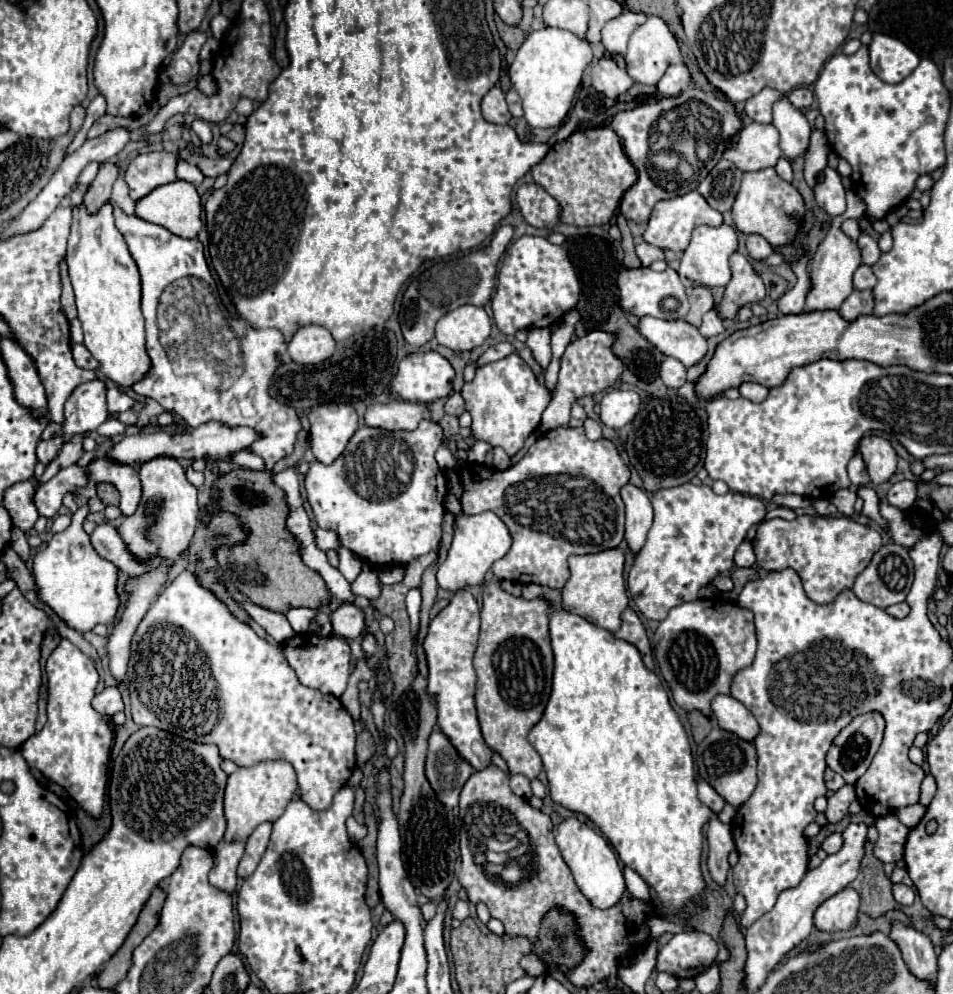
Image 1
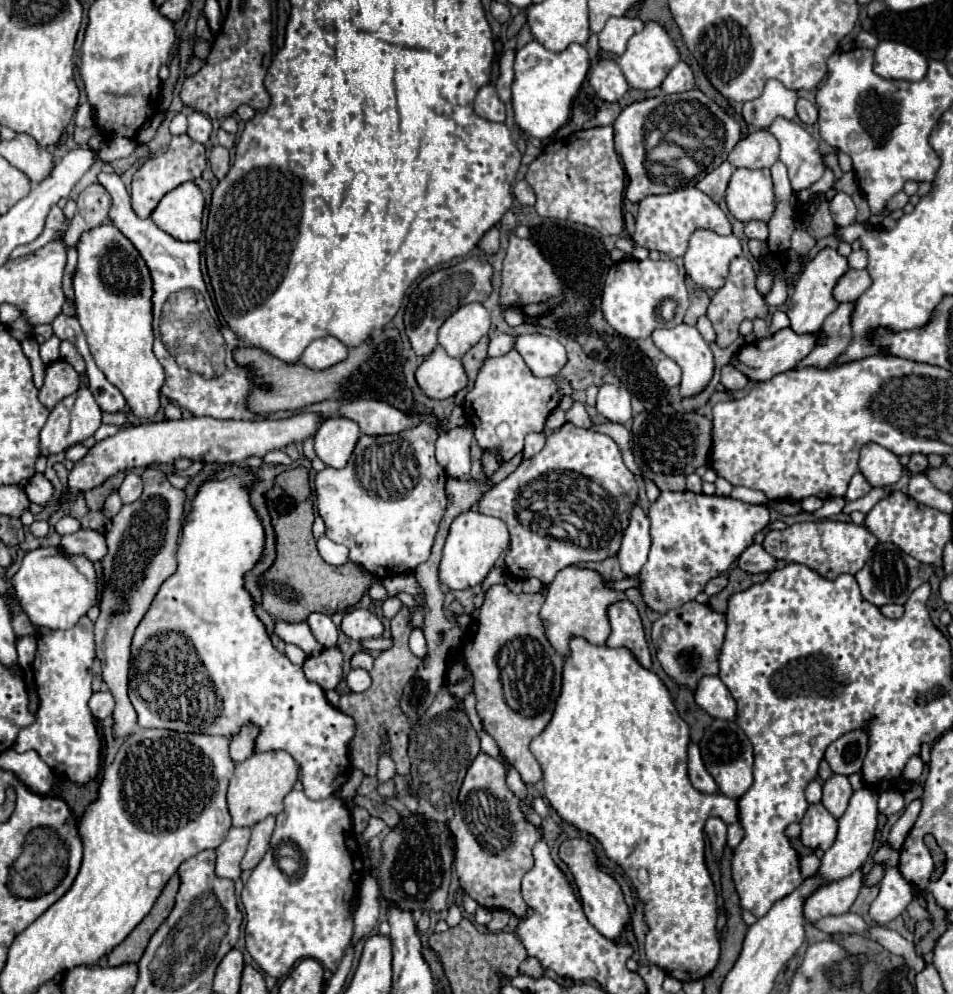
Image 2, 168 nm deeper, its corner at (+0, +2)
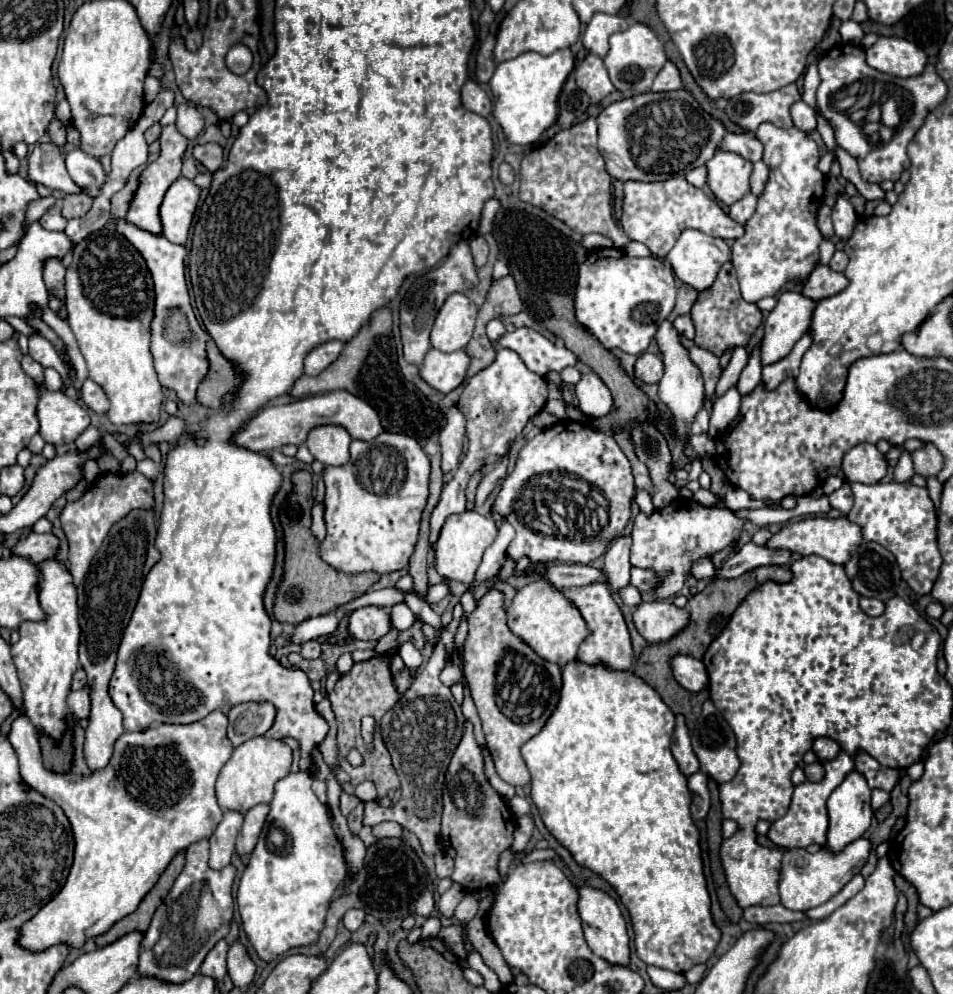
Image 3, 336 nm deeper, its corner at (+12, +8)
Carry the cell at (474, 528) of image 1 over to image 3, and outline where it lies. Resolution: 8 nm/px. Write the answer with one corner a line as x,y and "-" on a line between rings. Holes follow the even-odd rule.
466,510
462,514
448,516
448,520
444,522
444,526
440,530
438,542
434,546
434,562
436,562
438,574
446,580
470,584
474,580
476,568
482,562
484,550
496,540
496,534
498,534
498,528
496,528
494,520
482,516
474,510

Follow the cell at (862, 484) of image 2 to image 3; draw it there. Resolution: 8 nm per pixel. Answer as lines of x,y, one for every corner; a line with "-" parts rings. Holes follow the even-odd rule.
848,484
846,486
842,486
840,490
836,490
836,492
832,492
830,496
828,496
828,500
830,500
830,506
832,508
836,508
836,510
840,510
844,516
850,512
850,508
852,508
852,492
850,492
850,488
848,488

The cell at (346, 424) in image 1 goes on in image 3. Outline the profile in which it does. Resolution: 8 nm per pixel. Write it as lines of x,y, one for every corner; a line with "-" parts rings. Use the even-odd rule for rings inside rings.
318,426
308,434
306,446
316,460
326,466
342,466
348,462
348,446
352,438
342,426

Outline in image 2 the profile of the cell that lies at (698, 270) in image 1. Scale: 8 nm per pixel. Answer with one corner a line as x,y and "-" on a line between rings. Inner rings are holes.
696,230
684,254
684,268
698,286
718,290
724,286
732,258
740,254
742,246
734,234
720,236
712,230

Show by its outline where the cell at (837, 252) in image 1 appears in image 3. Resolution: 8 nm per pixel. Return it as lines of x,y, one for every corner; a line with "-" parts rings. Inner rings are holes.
784,292
776,308
764,322
764,338
760,346
762,364
772,364
784,358
794,344
808,332
816,302
800,292

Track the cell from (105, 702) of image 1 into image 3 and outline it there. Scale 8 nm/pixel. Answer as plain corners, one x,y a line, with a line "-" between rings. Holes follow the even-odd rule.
82,688
78,692
70,692
70,696
68,696
68,708
70,708
70,712
78,720
88,718
90,716
90,696
88,696
88,690

